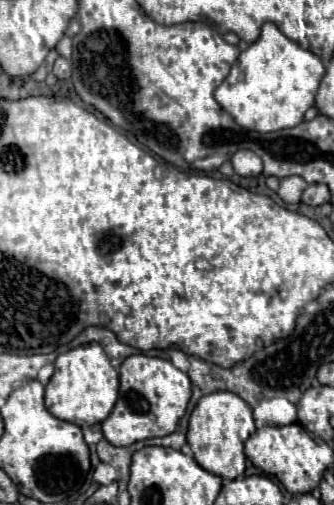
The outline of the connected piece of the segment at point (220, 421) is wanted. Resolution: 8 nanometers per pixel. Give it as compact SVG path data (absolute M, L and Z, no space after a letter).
M217 391L205 395L195 405L189 417L187 443L193 449L195 461L209 473L223 479L237 479L245 473L245 441L255 431L251 407L235 393Z

